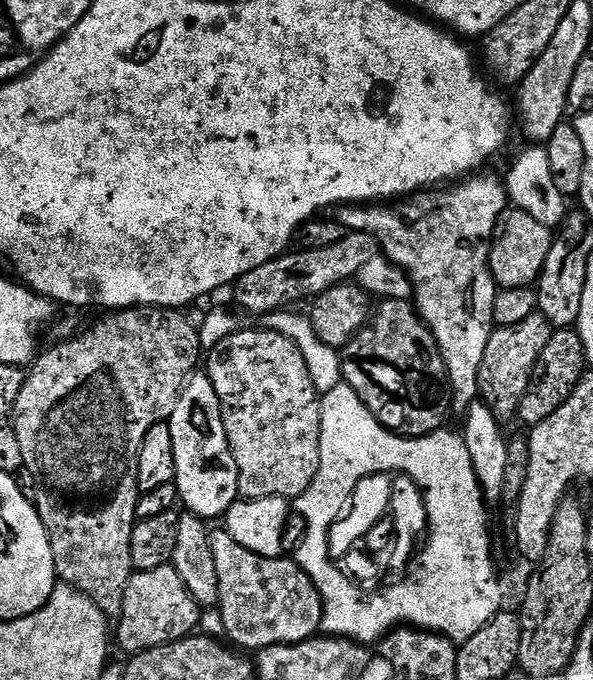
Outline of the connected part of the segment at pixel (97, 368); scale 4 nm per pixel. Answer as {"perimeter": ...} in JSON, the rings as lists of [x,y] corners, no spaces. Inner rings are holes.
{"perimeter":[[[77,334],[71,340],[61,340],[53,343],[53,345],[53,348],[49,352],[41,351],[35,357],[31,367],[27,369],[24,385],[16,399],[16,407],[12,409],[10,423],[13,430],[18,434],[19,444],[22,445],[24,468],[26,472],[29,472],[40,483],[40,488],[44,491],[34,496],[34,503],[36,513],[40,515],[44,523],[44,529],[48,531],[50,546],[54,554],[54,566],[56,567],[57,577],[63,583],[69,584],[71,588],[76,588],[80,592],[85,592],[85,594],[91,596],[109,617],[116,618],[120,615],[120,607],[124,601],[126,586],[130,582],[134,571],[132,555],[130,554],[130,542],[132,541],[132,531],[136,529],[138,523],[136,507],[142,495],[140,483],[138,482],[138,458],[142,450],[142,442],[146,438],[146,434],[150,434],[150,426],[165,423],[162,418],[164,412],[156,410],[158,414],[150,414],[150,410],[128,410],[120,402],[120,392],[116,390],[114,380],[110,380],[110,372],[106,372],[106,368],[102,366],[102,342],[96,342],[96,346],[92,342],[86,348],[82,348],[80,342],[78,342]]]}

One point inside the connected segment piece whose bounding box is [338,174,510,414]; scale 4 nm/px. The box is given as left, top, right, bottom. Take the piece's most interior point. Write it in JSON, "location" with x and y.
{"location":[442,239]}

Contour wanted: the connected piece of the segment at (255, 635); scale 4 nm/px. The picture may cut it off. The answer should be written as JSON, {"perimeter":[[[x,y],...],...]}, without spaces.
{"perimeter":[[[227,530],[212,532],[212,549],[214,562],[218,565],[218,612],[224,615],[227,639],[233,645],[259,650],[275,644],[301,644],[321,631],[323,598],[295,559],[275,560],[254,554],[246,550],[246,546],[238,546]]]}

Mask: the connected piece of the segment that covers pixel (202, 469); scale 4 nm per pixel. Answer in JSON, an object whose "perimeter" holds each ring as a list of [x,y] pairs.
{"perimeter":[[[206,374],[193,375],[185,384],[172,419],[167,423],[174,438],[174,483],[179,503],[185,504],[191,515],[200,516],[205,522],[212,522],[215,516],[223,517],[240,496],[238,466],[226,438],[218,394]]]}

